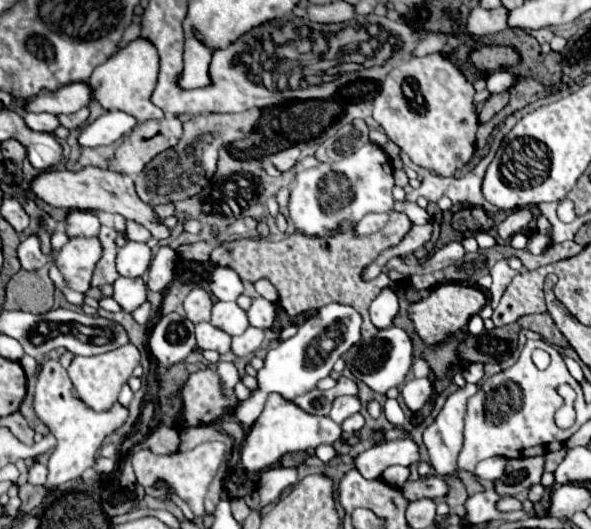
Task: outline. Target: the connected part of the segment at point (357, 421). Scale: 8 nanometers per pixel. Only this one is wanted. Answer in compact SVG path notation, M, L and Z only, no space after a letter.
M354 414L352 418L346 418L342 422L342 430L346 432L346 436L354 436L356 432L360 432L364 426L364 416L362 414Z

